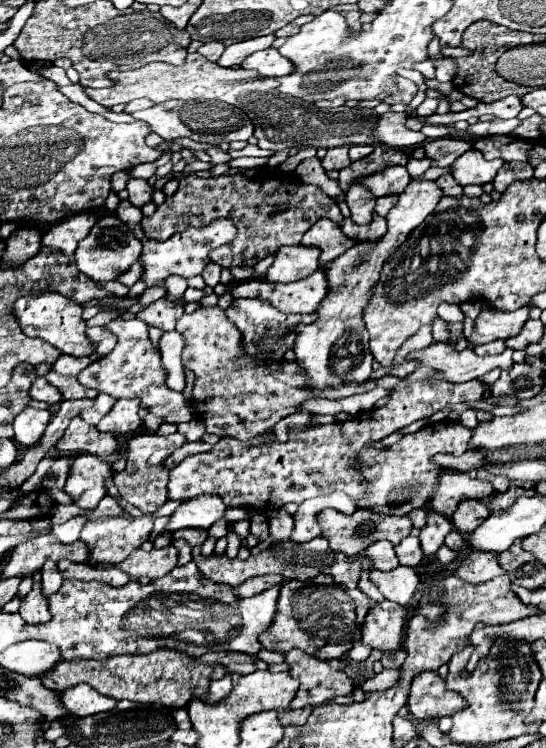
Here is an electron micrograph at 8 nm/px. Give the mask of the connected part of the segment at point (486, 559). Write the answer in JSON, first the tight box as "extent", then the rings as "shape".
{"extent":[454,552,504,582],"shape":[[[472,552],[468,554],[466,558],[462,558],[458,562],[458,568],[454,572],[456,576],[464,578],[466,582],[486,582],[486,580],[492,580],[500,574],[504,574],[502,566],[498,564],[498,558],[494,554],[478,554],[478,552]]]}

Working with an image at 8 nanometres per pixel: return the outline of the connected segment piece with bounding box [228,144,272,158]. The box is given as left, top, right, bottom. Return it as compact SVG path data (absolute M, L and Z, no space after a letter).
M248 144L248 146L242 148L242 150L228 150L228 154L230 154L232 158L238 158L238 156L258 156L258 158L268 158L268 156L272 156L272 152L262 150L262 148L258 148L256 144Z

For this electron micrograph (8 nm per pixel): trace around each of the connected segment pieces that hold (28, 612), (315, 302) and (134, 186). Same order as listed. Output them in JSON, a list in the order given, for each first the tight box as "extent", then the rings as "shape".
[{"extent":[20,582,50,624],"shape":[[[34,582],[32,590],[22,598],[20,604],[20,616],[28,624],[42,624],[50,620],[50,610],[48,610],[48,598],[42,592],[42,582]]]},{"extent":[230,268,328,314],"shape":[[[320,268],[316,270],[316,274],[310,274],[308,278],[290,284],[264,282],[262,278],[246,280],[234,286],[230,294],[234,298],[262,298],[282,312],[310,314],[326,298],[328,280],[326,280],[326,272]]]},{"extent":[126,178,152,208],"shape":[[[132,178],[128,180],[128,186],[126,190],[130,192],[130,202],[136,206],[136,208],[142,208],[144,204],[148,204],[152,200],[152,186],[146,182],[146,180],[140,180],[140,178]]]}]

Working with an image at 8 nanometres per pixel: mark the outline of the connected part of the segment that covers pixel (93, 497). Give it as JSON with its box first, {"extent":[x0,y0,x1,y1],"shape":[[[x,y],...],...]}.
{"extent":[64,454,112,510],"shape":[[[80,454],[70,466],[70,474],[64,492],[80,510],[94,510],[106,496],[104,480],[112,474],[106,462],[100,462],[92,454]]]}

